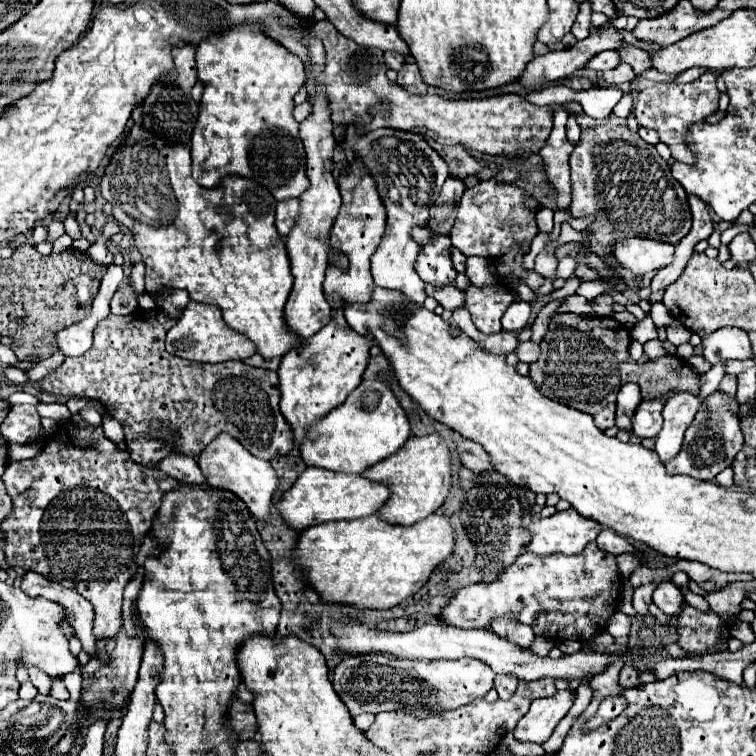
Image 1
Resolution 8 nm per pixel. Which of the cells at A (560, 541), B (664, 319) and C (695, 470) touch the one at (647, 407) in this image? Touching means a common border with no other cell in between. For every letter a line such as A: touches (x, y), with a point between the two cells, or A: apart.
A: apart
B: apart
C: apart

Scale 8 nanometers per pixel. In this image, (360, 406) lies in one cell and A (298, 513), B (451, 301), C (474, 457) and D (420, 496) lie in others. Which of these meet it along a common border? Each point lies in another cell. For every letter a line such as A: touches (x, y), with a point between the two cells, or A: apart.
A: touches (333, 470)
B: apart
C: apart
D: touches (388, 455)

